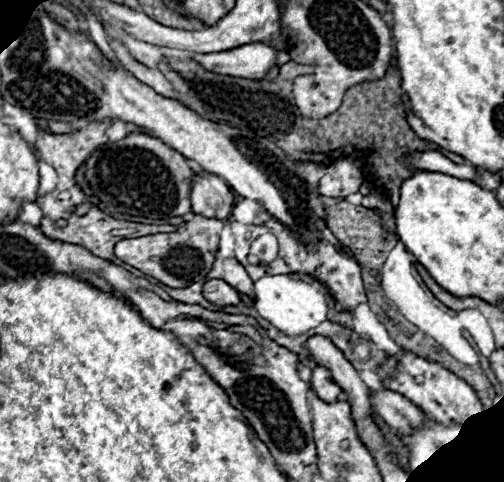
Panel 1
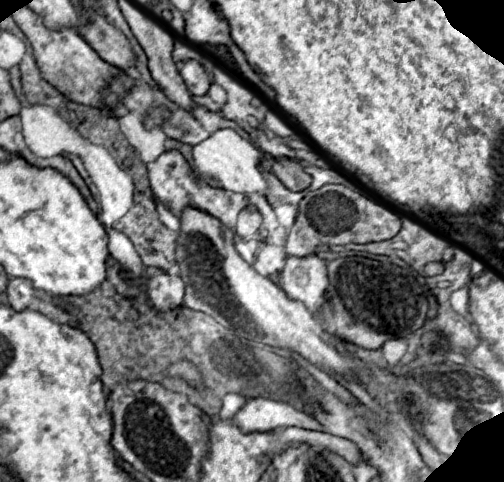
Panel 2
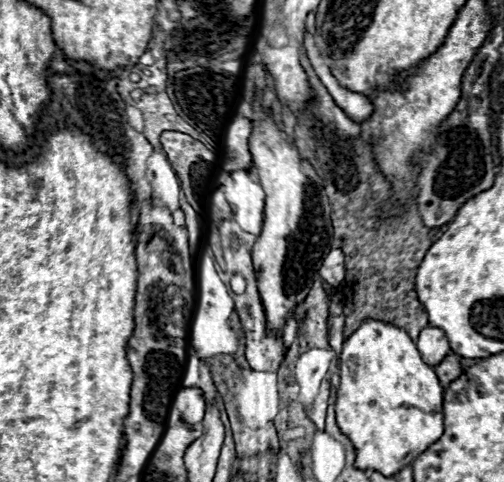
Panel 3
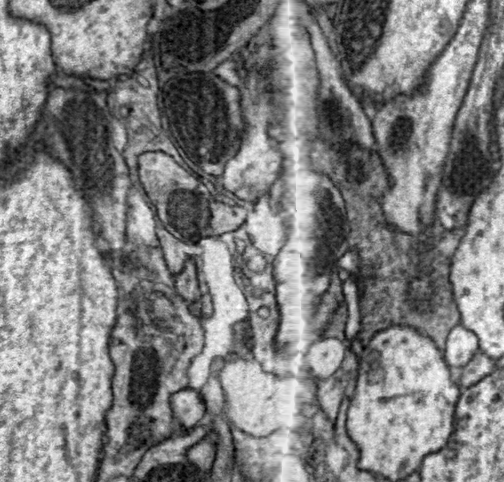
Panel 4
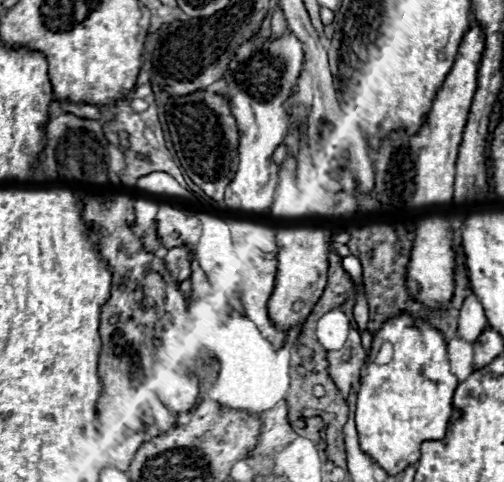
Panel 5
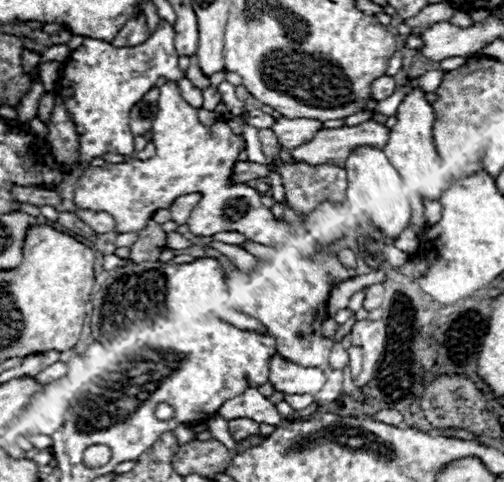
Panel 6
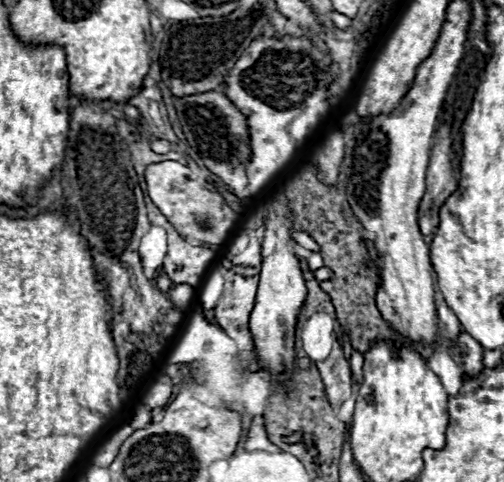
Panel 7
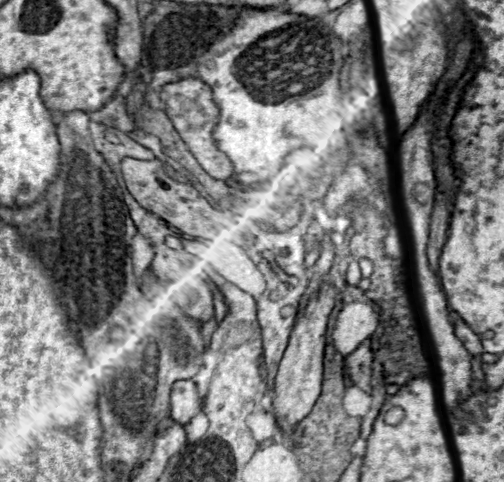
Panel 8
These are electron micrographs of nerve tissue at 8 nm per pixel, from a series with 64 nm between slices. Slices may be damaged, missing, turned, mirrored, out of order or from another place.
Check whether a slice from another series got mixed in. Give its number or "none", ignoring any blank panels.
6

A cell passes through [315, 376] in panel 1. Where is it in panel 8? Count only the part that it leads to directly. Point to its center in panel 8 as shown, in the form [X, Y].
[185, 404]

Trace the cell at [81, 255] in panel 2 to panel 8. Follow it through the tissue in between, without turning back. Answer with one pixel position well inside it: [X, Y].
[413, 462]

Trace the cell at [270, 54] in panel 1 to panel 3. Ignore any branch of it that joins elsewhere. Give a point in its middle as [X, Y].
[359, 108]

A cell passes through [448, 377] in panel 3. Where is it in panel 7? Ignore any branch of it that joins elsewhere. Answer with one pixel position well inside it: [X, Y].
[472, 352]

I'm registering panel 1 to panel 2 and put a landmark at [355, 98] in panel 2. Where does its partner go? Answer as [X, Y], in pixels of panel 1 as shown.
[147, 401]

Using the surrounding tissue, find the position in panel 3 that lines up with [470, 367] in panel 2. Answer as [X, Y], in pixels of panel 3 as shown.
[190, 4]

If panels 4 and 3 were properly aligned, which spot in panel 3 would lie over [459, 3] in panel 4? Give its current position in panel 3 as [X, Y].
[448, 15]

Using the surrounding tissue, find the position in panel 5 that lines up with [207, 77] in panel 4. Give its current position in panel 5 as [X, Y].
[208, 91]

